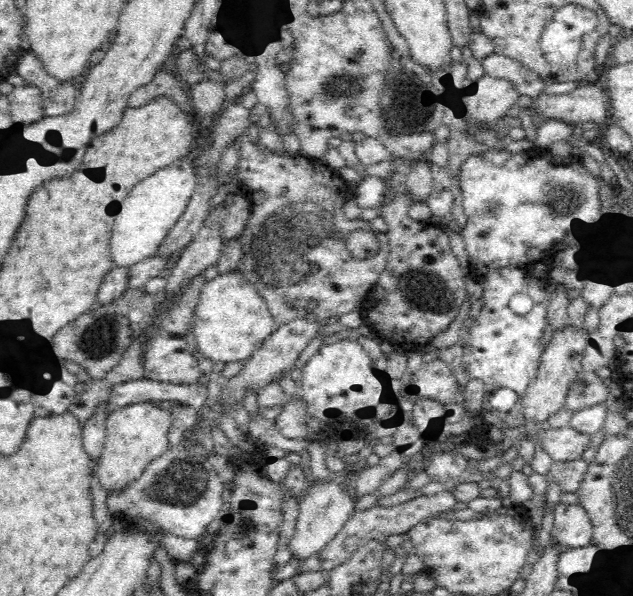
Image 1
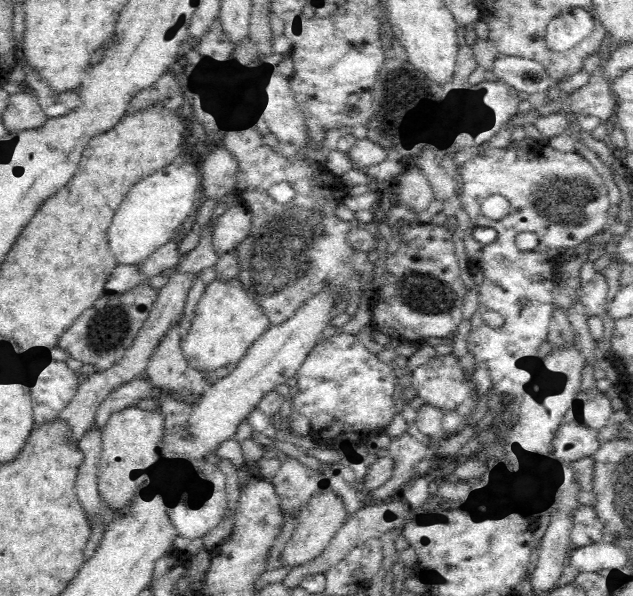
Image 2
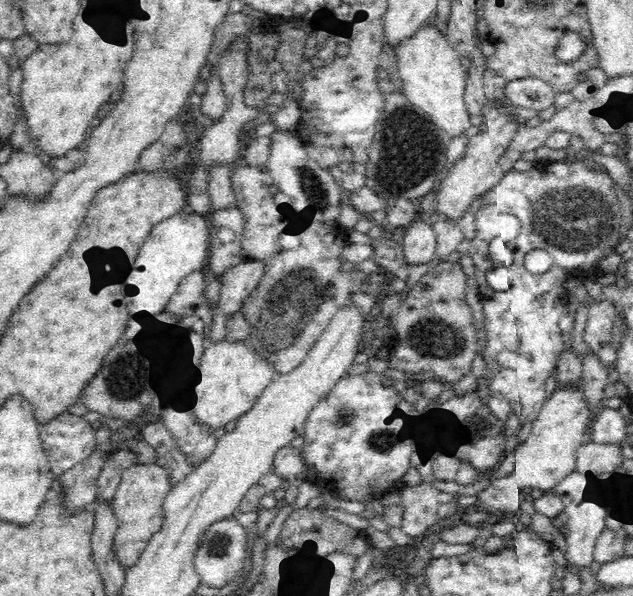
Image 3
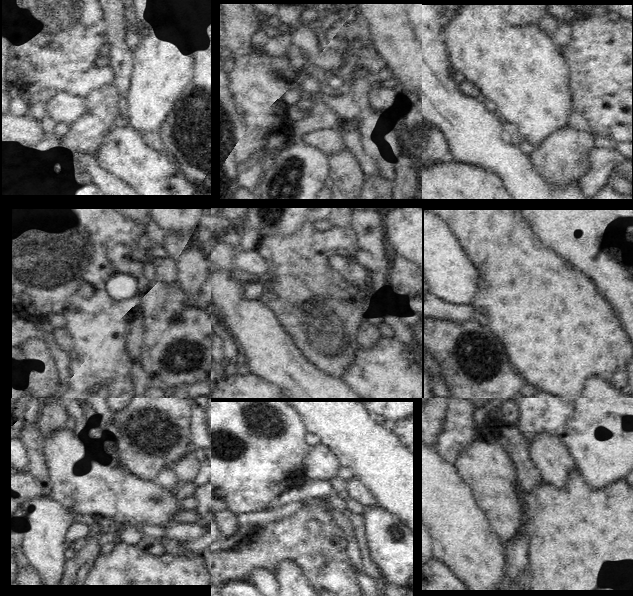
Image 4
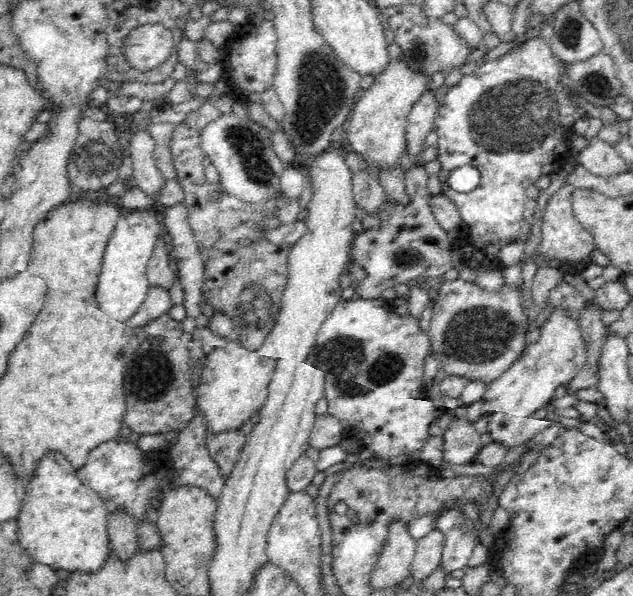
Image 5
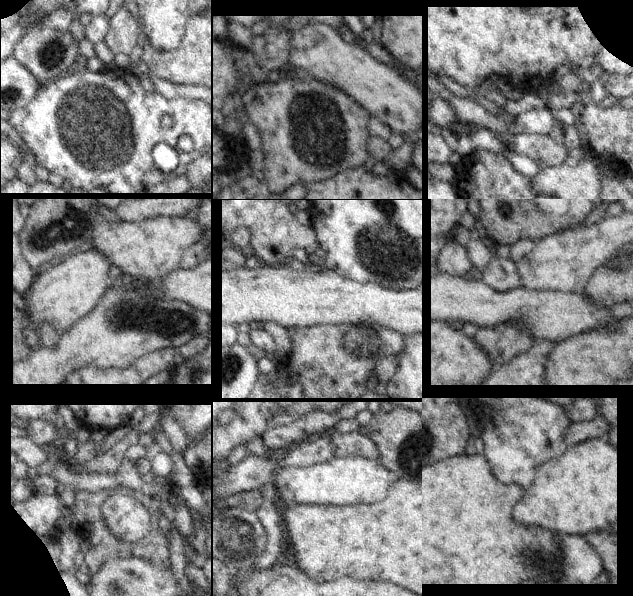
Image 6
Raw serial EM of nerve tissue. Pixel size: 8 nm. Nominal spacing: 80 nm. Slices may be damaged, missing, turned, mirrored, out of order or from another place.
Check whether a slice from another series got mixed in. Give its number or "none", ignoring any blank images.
none

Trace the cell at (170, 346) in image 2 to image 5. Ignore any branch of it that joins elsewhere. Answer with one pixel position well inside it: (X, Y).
(226, 448)

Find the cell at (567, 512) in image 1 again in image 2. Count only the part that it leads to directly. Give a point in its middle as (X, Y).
(586, 529)

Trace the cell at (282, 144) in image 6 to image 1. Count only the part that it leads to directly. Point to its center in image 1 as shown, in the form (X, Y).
(434, 381)

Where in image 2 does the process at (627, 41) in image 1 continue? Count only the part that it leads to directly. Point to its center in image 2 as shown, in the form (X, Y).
(629, 55)

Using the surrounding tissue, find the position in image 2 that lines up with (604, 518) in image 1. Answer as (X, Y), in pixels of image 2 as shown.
(604, 518)

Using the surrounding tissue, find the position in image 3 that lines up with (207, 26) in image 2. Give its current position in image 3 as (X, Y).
(211, 77)

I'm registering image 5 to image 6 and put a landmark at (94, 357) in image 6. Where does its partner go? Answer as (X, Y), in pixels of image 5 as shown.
(288, 49)

